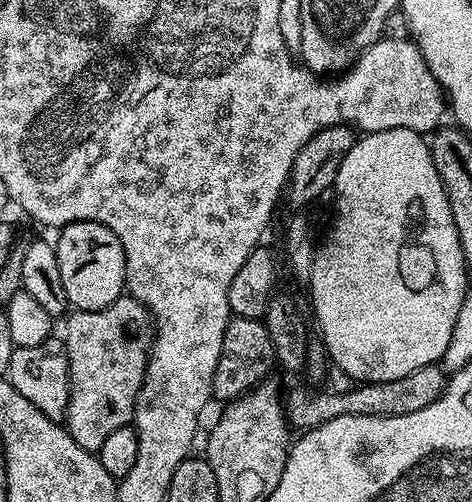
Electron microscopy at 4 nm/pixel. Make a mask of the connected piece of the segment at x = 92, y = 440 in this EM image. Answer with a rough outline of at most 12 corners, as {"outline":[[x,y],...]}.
{"outline":[[127,293],[73,310],[66,426],[99,453],[133,422],[154,320]]}

